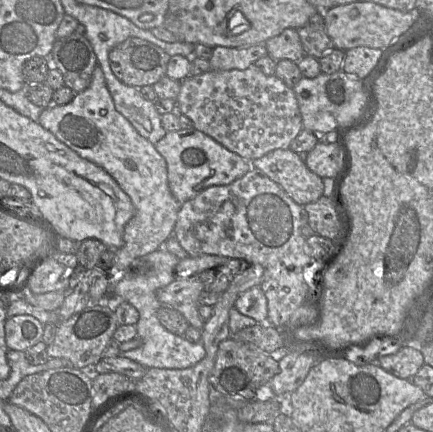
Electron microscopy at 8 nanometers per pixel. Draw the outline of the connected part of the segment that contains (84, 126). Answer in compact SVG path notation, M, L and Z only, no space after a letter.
M97 64L91 83L84 91L76 93L74 99L66 105L44 108L38 123L51 132L59 141L75 151L80 157L87 159L105 169L118 183L121 189L130 197L134 214L127 222L123 233L123 245L116 251L116 262L108 270L109 294L114 293L114 287L125 276L131 263L159 248L165 248L165 241L173 234L181 203L176 200L168 184L167 164L155 145L142 137L132 124L115 108L111 94L107 88L103 70Z

